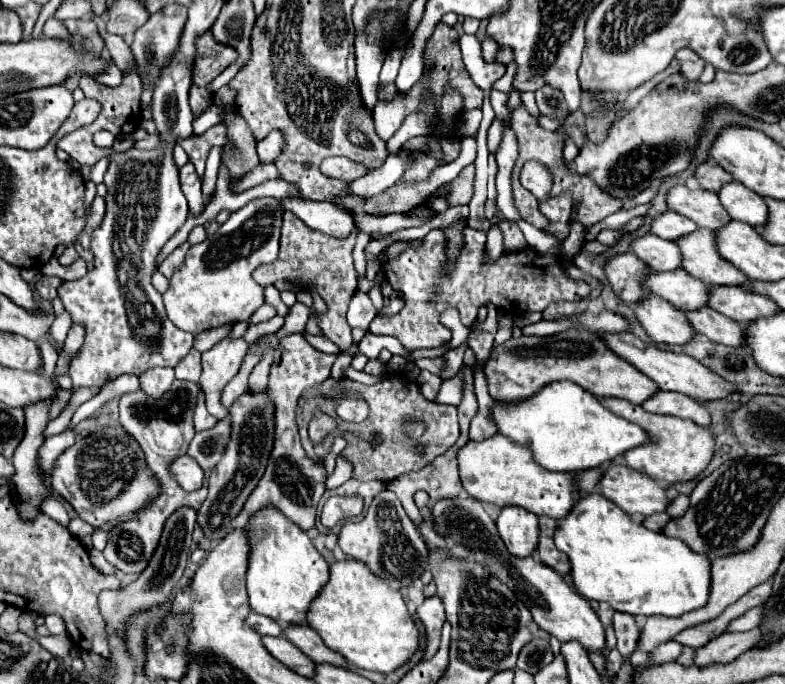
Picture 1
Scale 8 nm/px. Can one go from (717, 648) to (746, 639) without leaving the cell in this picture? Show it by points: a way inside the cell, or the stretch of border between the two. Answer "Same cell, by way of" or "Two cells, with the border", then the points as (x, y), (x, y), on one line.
Same cell, by way of (725, 644)

